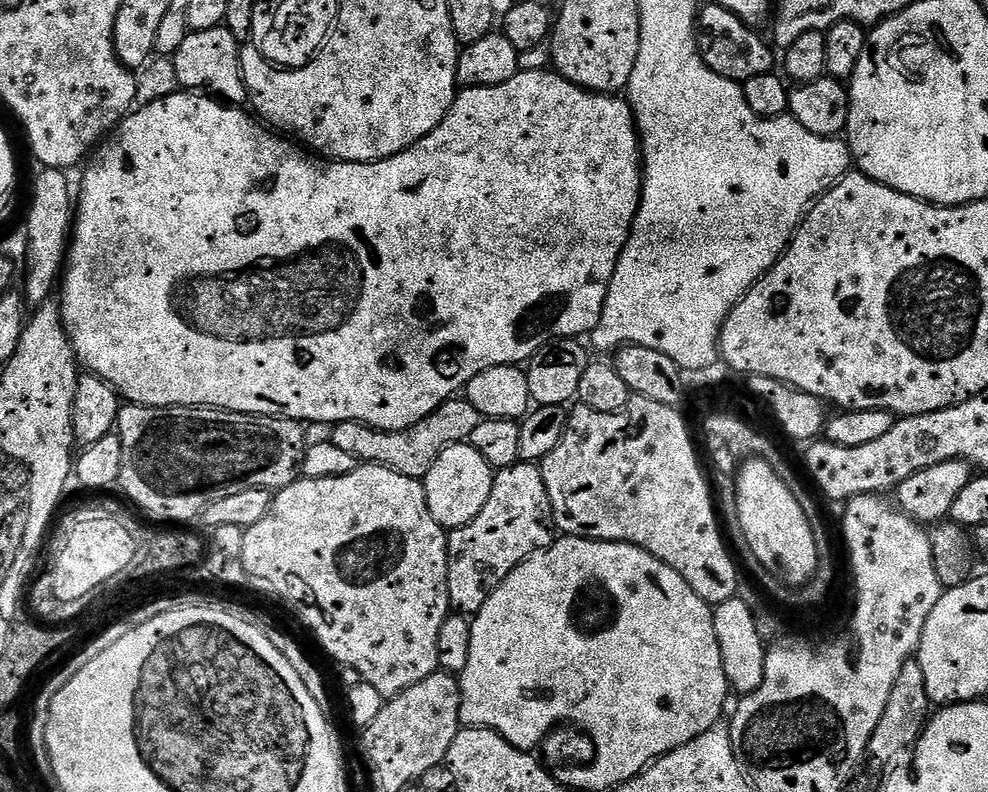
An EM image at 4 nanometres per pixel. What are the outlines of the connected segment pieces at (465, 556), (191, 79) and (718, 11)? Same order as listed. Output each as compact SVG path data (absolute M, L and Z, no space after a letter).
M525 462L499 469L478 518L448 532L449 605L460 614L480 612L486 598L502 586L505 578L523 560L549 548L553 539L552 507L543 471L535 463Z
M221 26L214 30L189 32L186 42L182 42L182 46L174 57L180 88L203 90L229 105L243 105L248 99L248 91L240 65L241 47L241 41L227 26Z
M712 2L699 9L698 12L698 43L700 57L714 70L714 74L722 74L726 78L743 82L750 78L758 78L758 74L773 71L772 52L774 48L759 36L757 29L744 20L740 20L726 10L718 2Z

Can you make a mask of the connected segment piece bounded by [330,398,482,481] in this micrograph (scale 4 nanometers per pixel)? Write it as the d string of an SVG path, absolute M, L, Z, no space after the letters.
M453 398L438 406L438 410L426 414L422 422L414 422L414 426L406 430L384 432L380 428L371 428L370 425L360 424L356 420L344 420L331 429L330 438L334 446L354 454L358 462L380 464L403 476L423 481L430 466L438 462L438 454L442 454L442 450L471 441L481 419L478 410L474 410L474 406L468 399Z

